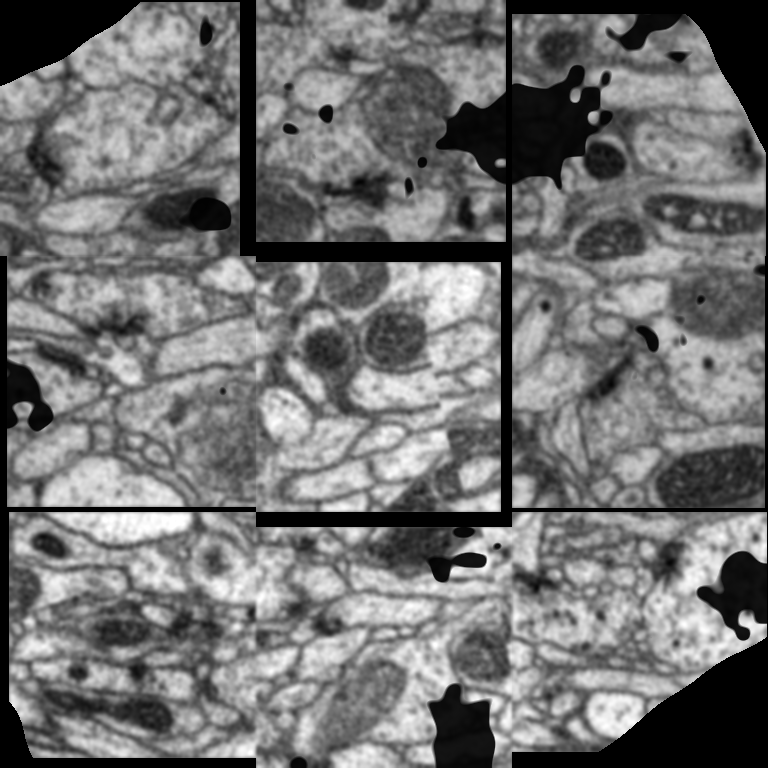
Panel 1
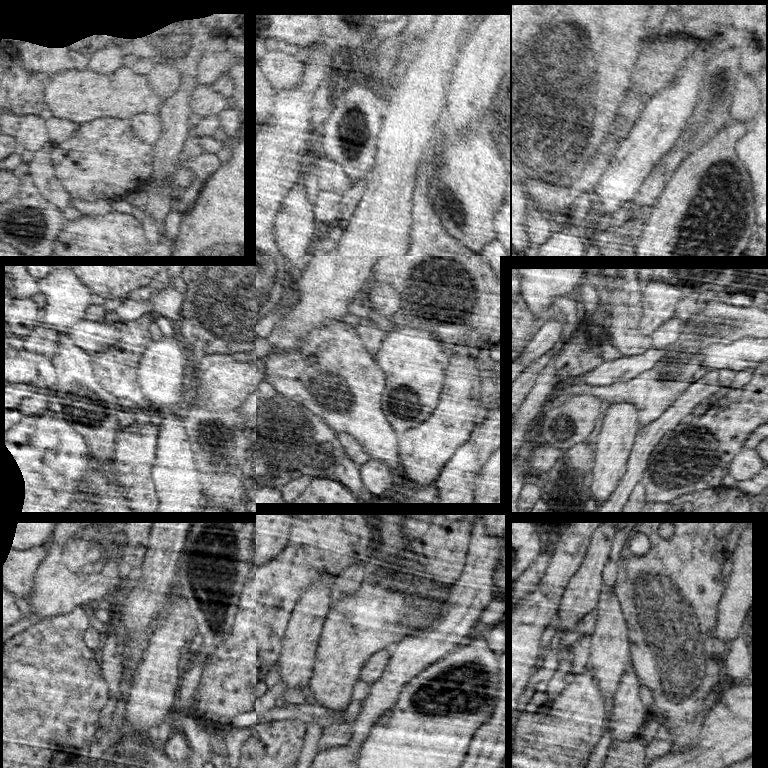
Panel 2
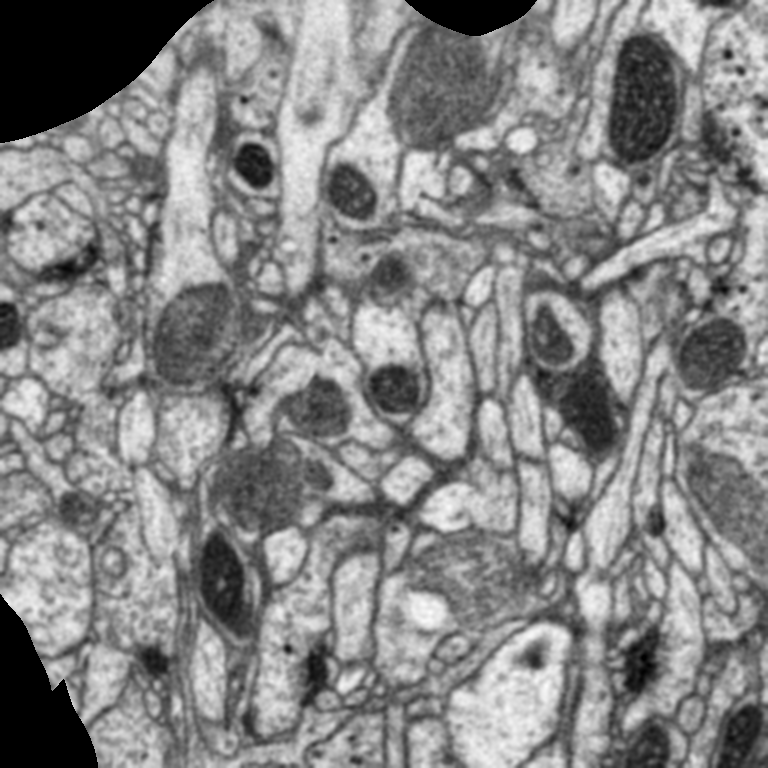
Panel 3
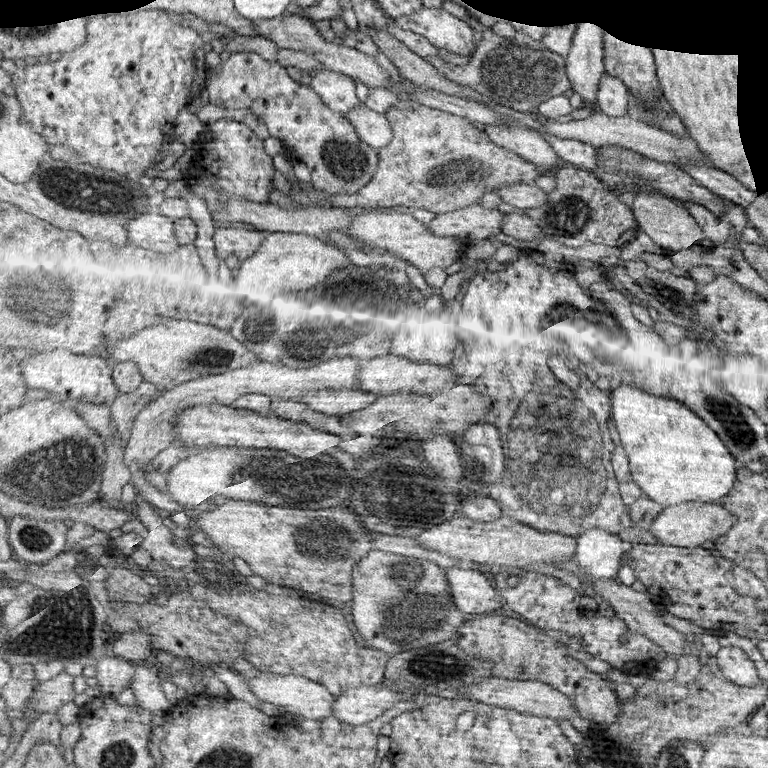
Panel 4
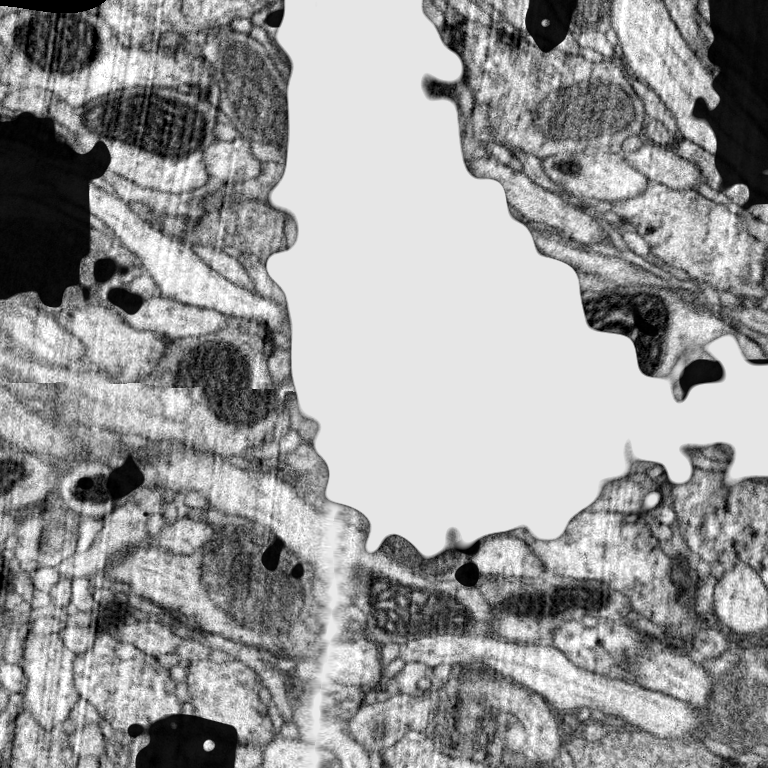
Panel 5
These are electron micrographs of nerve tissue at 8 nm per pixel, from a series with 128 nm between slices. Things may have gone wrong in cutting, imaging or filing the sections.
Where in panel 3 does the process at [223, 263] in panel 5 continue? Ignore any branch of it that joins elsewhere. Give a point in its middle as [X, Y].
[479, 291]

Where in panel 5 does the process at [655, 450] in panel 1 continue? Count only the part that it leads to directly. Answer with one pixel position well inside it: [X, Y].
[233, 162]

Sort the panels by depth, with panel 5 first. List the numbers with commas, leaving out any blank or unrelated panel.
5, 2, 3, 1, 4

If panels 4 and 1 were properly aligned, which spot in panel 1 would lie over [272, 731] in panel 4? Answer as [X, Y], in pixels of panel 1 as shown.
[347, 41]

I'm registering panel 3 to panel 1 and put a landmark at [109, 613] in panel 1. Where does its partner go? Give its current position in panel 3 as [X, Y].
[627, 736]

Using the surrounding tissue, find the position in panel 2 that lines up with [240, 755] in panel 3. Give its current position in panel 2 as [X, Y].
[175, 719]

